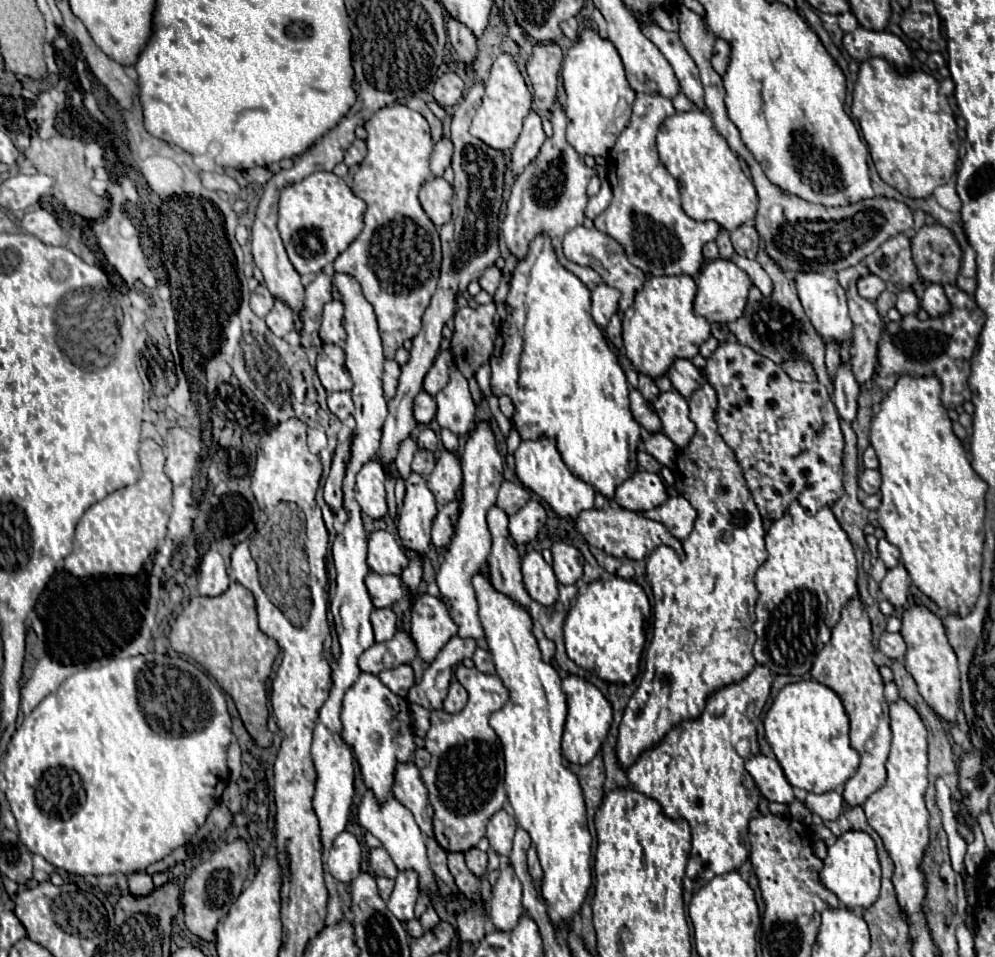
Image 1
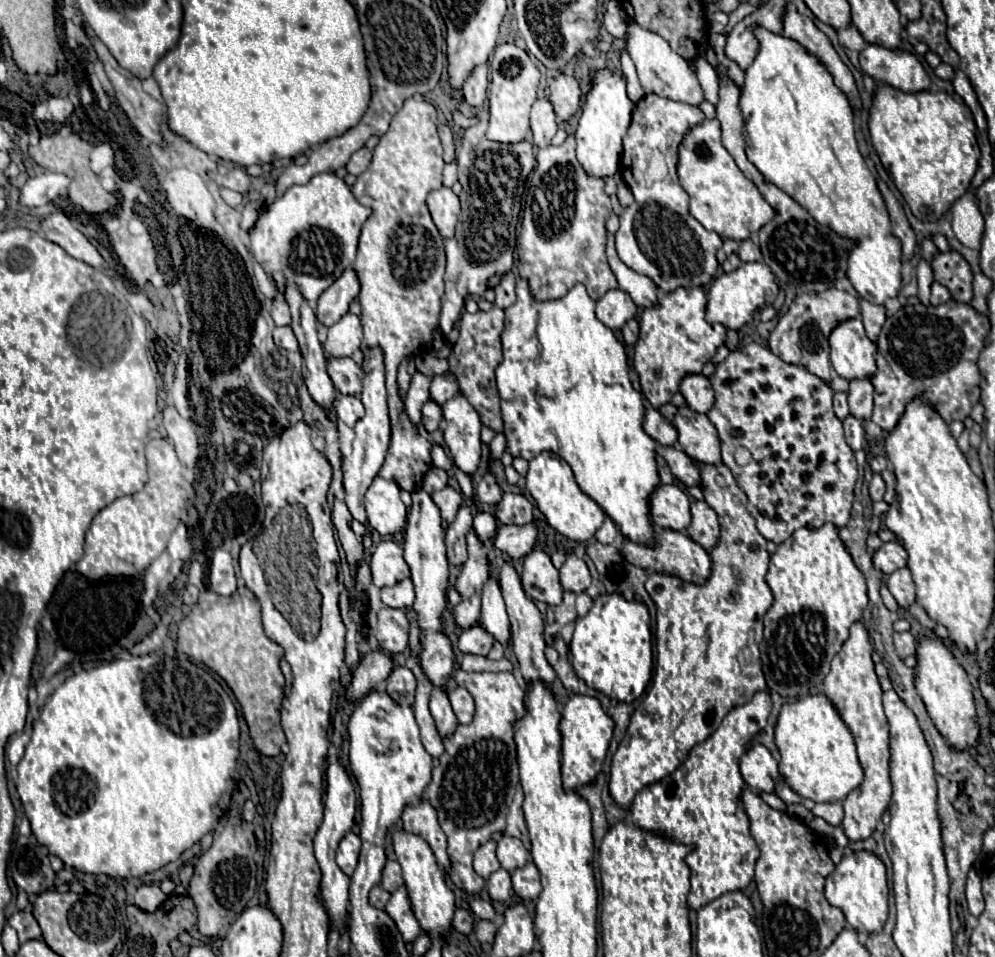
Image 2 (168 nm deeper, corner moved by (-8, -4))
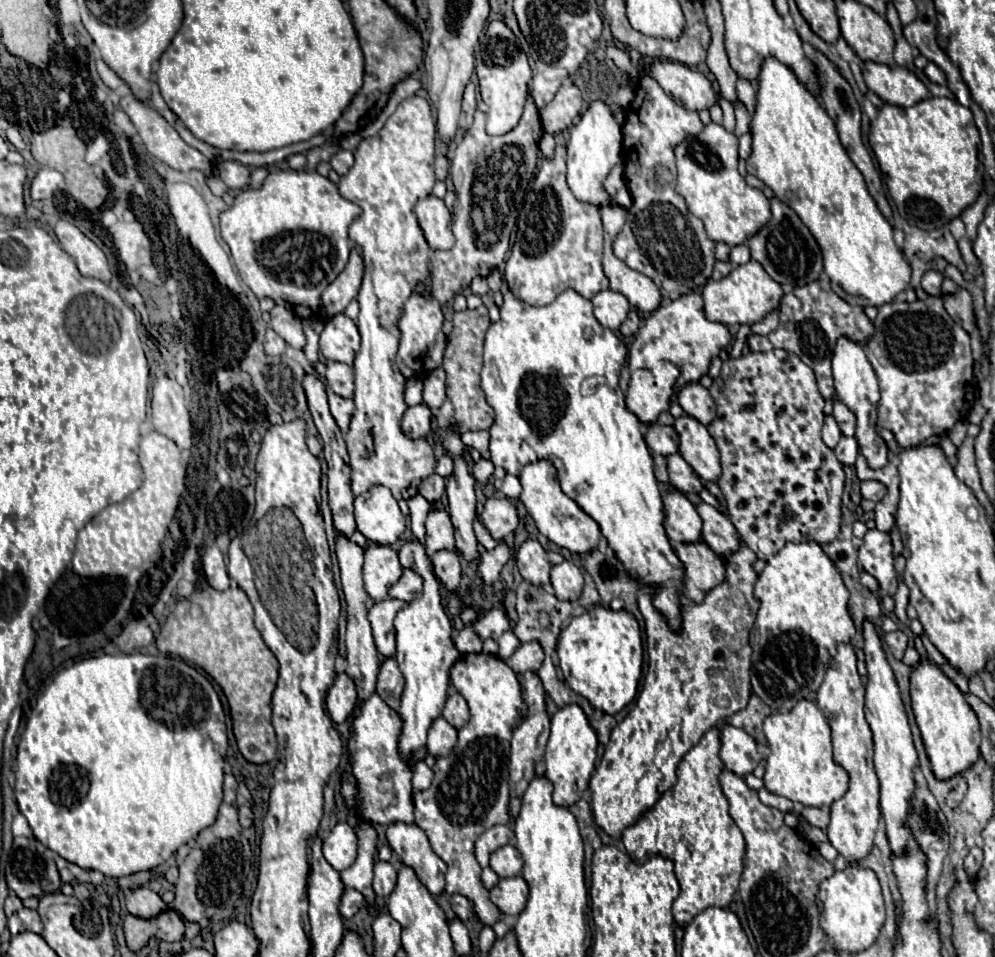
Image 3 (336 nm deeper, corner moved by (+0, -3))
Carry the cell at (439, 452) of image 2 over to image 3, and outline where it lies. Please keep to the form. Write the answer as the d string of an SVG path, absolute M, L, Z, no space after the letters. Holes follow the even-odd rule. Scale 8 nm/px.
M442 456L438 462L436 462L436 474L440 474L442 478L448 478L454 470L454 460L450 456Z

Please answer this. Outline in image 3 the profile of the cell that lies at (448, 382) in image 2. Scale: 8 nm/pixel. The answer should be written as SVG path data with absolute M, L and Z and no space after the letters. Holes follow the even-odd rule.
M442 368L430 372L426 378L424 378L424 404L432 410L438 410L440 404L444 402L446 394L444 394L444 384L446 382L446 374Z

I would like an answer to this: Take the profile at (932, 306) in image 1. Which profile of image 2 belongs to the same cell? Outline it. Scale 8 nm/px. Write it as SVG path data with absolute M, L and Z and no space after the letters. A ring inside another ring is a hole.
M934 283L934 285L932 285L932 297L930 297L930 303L932 303L932 305L942 305L942 303L946 303L948 299L950 299L948 289L946 289L944 285L940 285L940 283Z

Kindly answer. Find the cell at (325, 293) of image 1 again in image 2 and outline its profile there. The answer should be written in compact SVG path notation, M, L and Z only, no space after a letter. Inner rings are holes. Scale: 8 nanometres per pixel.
M346 269L320 297L318 297L318 307L316 307L316 317L318 323L324 327L334 325L342 315L348 313L348 305L352 299L358 297L360 283L354 275L352 269Z

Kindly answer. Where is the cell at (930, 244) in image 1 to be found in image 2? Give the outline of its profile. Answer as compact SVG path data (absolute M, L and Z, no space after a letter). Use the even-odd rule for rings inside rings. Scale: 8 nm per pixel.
M954 249L938 251L932 259L934 281L944 285L952 297L960 303L970 303L972 299L972 271L968 261Z

